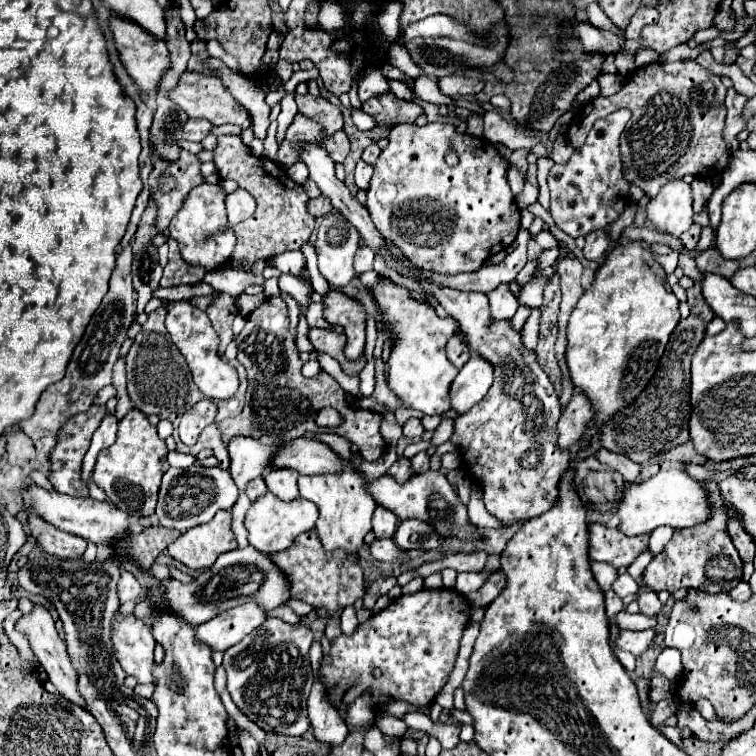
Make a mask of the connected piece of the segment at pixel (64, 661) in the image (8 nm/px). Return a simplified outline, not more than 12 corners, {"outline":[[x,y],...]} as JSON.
{"outline":[[34,606],[18,622],[58,694],[86,708],[54,618]]}

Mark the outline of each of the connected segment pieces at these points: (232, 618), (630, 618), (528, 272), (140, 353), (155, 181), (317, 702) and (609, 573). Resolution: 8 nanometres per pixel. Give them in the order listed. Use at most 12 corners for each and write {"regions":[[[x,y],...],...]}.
{"regions":[[[256,602],[224,610],[196,636],[224,652],[264,622]],[[620,612],[620,630],[656,628],[656,618]],[[528,260],[516,280],[524,286],[532,280],[538,260]],[[166,309],[148,314],[126,356],[128,396],[168,418],[204,398],[178,350]],[[152,148],[152,198],[164,232],[188,192],[204,184],[196,154],[160,162]],[[324,684],[308,696],[312,734],[332,748],[346,740],[346,722],[328,704]],[[590,562],[590,570],[602,590],[612,588],[616,568],[606,562]]]}

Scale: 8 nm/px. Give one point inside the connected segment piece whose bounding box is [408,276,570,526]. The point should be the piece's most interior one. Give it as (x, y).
(507, 441)

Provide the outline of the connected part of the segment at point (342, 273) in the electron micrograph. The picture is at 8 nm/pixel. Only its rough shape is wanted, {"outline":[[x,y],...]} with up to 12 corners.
{"outline":[[336,210],[322,220],[316,246],[320,274],[342,288],[354,277],[370,288],[375,270],[354,272],[360,234]]}

